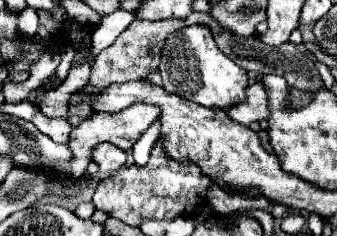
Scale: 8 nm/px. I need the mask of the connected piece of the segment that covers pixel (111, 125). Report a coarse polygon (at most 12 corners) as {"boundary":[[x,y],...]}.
{"boundary":[[152,104],[92,114],[72,128],[72,178],[92,162],[96,144],[132,150],[160,116]]}

